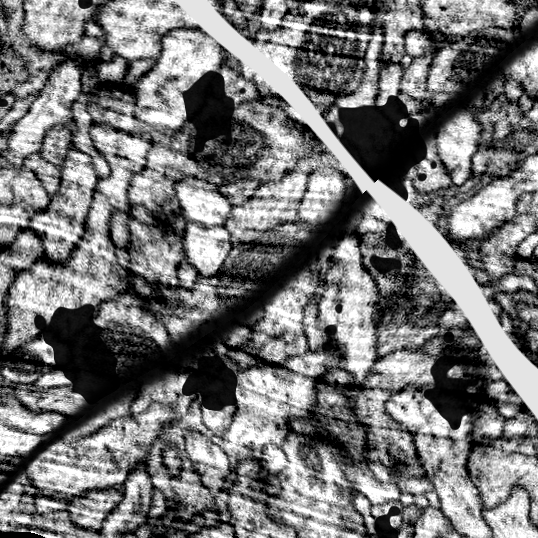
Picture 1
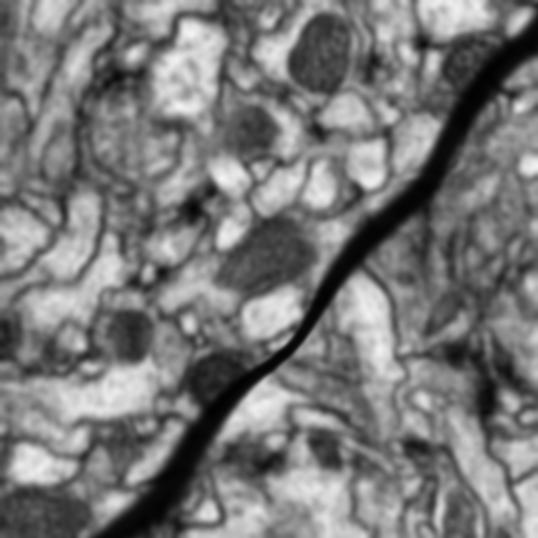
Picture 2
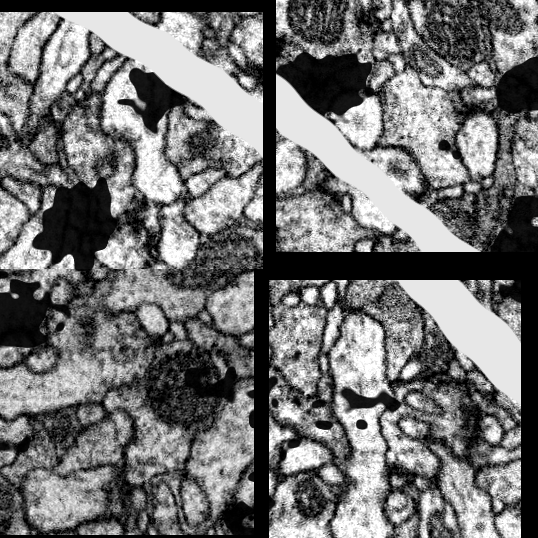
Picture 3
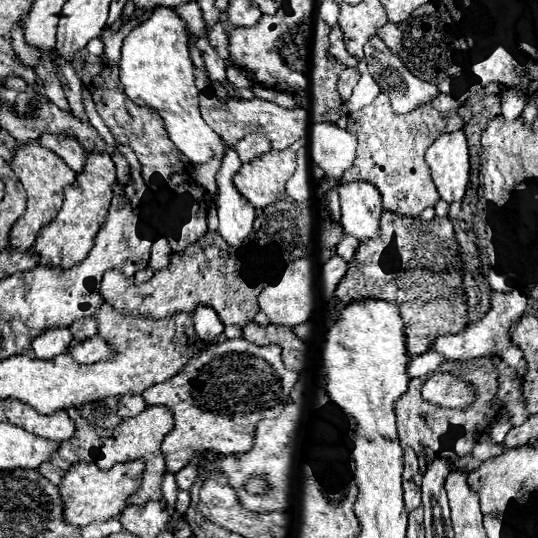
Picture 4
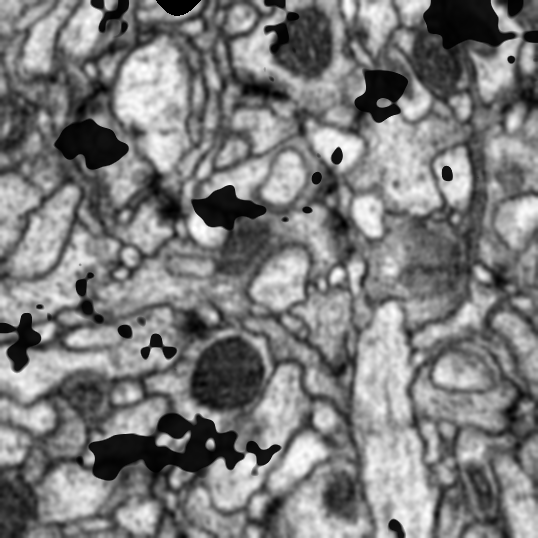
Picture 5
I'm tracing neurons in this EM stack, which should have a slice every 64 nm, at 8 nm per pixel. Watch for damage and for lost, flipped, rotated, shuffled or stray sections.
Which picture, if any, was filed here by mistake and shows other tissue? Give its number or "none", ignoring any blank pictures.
none

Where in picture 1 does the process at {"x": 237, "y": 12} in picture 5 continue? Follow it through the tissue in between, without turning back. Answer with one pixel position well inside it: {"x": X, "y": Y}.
{"x": 274, "y": 8}

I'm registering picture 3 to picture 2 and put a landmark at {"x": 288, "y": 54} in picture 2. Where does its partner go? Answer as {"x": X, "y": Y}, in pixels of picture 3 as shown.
{"x": 288, "y": 4}

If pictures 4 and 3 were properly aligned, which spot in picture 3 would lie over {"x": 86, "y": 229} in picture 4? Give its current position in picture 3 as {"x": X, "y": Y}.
{"x": 40, "y": 263}

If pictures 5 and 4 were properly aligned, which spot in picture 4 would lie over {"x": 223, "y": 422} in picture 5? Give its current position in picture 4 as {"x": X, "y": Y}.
{"x": 236, "y": 427}

